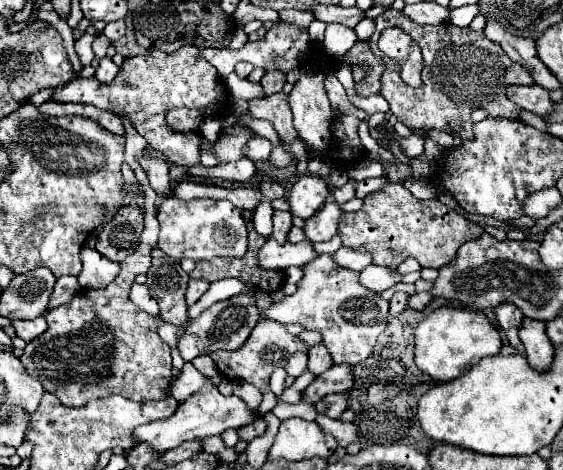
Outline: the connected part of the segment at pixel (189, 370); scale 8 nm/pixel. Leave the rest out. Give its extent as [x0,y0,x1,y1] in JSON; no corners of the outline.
[171,362,223,402]

